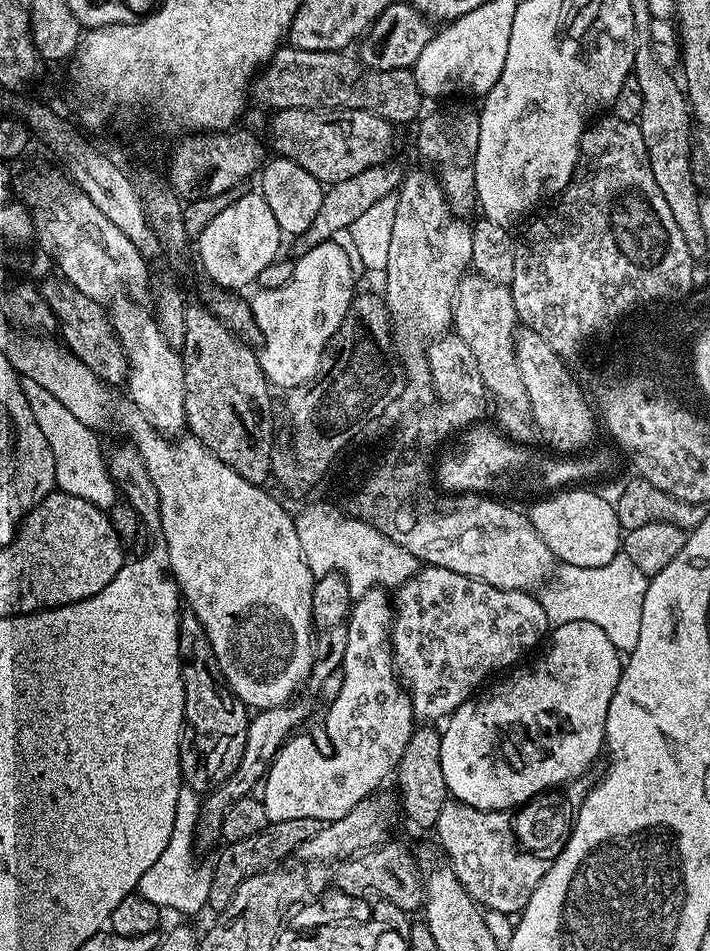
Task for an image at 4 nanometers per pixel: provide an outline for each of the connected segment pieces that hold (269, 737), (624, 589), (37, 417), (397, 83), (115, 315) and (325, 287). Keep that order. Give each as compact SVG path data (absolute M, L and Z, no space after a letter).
M283 704L277 708L261 708L249 719L246 730L246 750L242 750L238 770L234 770L234 774L230 774L230 778L226 782L222 782L203 797L195 831L195 839L201 845L202 843L217 843L220 840L222 818L228 807L234 802L238 802L238 798L251 796L257 791L258 785L266 775L269 763L276 756L276 751L296 731L296 712L288 704Z
M623 554L604 566L591 566L589 569L561 563L546 586L539 589L538 599L546 610L549 625L594 622L594 626L606 630L606 638L614 642L617 652L627 654L638 646L638 634L642 630L642 602L646 598L648 581L649 577Z
M20 376L22 394L26 394L26 402L30 402L30 411L34 414L34 422L38 422L38 430L50 442L50 454L54 454L54 474L56 475L56 488L61 492L74 494L76 498L86 498L94 506L108 510L118 500L116 482L108 473L108 462L105 449L100 449L100 440L97 433L88 428L50 390L46 390L34 378Z
M282 46L268 63L261 67L254 77L250 92L260 104L265 104L268 110L281 108L349 108L350 110L366 110L370 114L378 114L383 120L388 120L394 126L408 124L421 115L420 102L422 95L416 88L413 73L406 68L373 72L362 70L355 59L348 57L347 51L323 52L322 50L302 50L291 46Z
M117 299L117 304L110 308L110 319L128 359L126 389L128 388L129 398L136 403L133 404L135 411L143 414L162 433L183 433L186 428L186 378L183 355L170 346L155 315L148 313L147 316L144 312L135 312L127 299L119 300Z
M333 239L327 240L295 257L294 272L286 285L280 289L260 288L250 296L256 332L264 343L258 348L260 365L269 385L287 390L316 376L324 348L338 330L338 326L342 326L342 318L346 318L346 310L351 306L353 295L357 291L358 276L352 269L352 258L353 253L345 245L336 244Z

